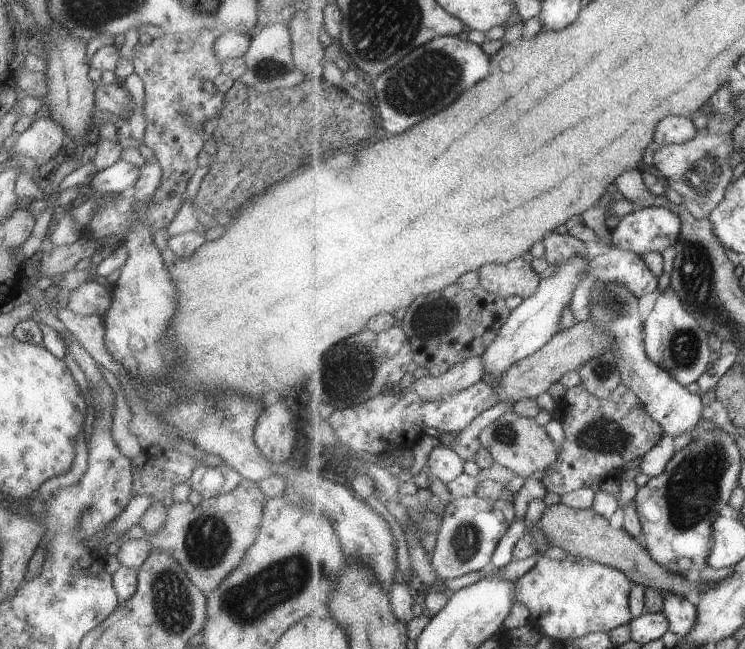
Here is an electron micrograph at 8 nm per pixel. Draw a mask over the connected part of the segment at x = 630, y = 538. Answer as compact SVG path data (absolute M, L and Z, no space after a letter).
M563 503L558 504L558 506L547 508L545 515L536 525L548 534L552 547L561 547L568 554L575 555L581 560L588 559L622 570L634 584L647 588L655 587L666 593L672 592L672 594L680 594L686 598L694 591L698 591L700 595L706 594L720 584L720 582L702 582L699 577L696 577L696 574L678 574L678 572L670 570L668 566L664 566L662 562L658 562L652 556L652 552L644 544L644 540L636 538L625 527L614 528L609 517L598 509L581 510Z

